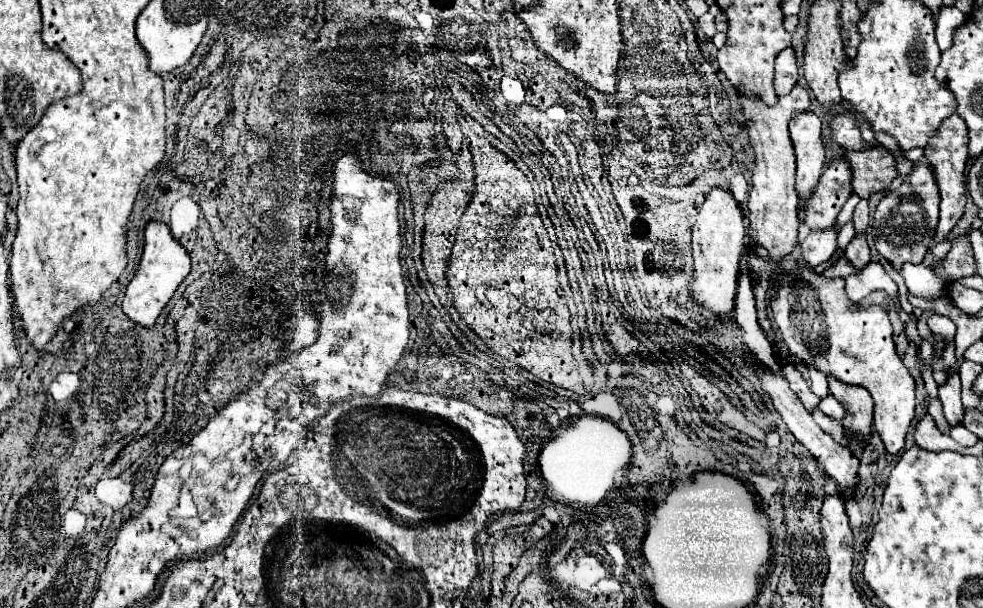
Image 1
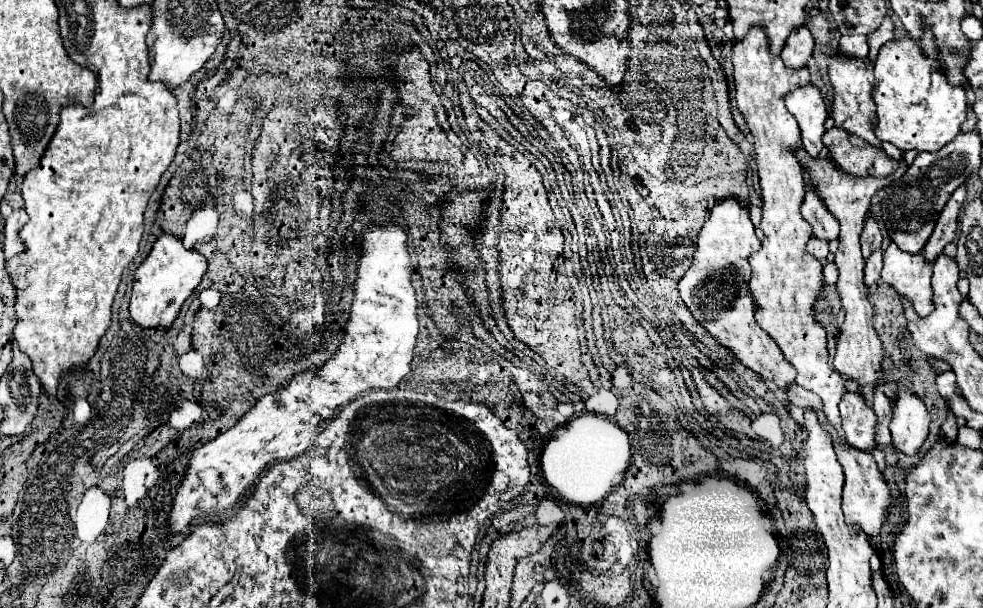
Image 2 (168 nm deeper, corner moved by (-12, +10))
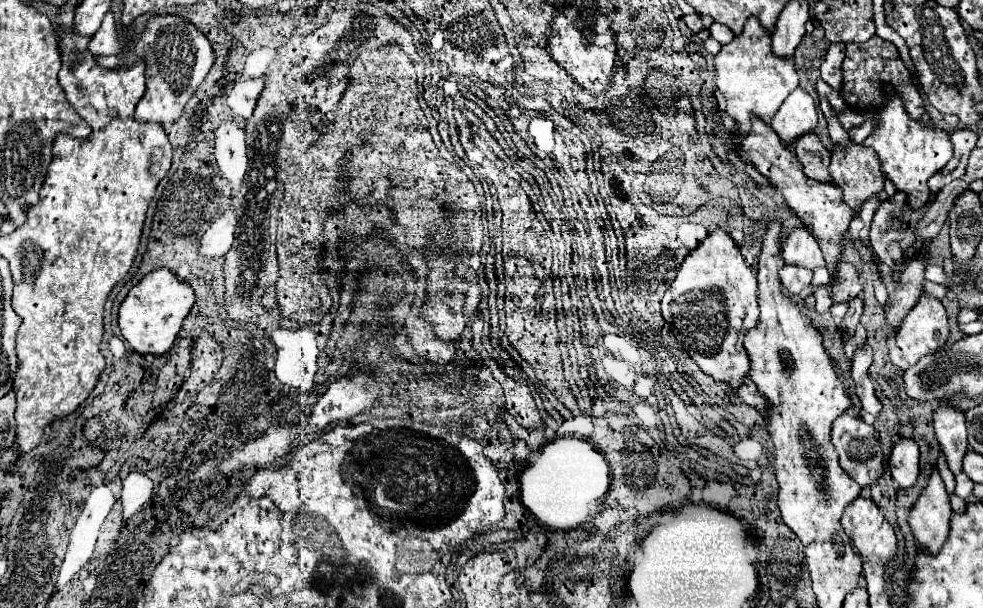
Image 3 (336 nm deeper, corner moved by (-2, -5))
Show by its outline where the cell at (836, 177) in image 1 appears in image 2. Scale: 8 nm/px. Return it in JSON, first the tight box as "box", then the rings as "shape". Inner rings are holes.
{"box":[800,190,838,240],"shape":[[[808,190],[800,208],[804,220],[812,226],[812,236],[820,240],[836,240],[838,238],[838,222],[830,212],[826,212],[826,206],[818,200],[814,190]]]}

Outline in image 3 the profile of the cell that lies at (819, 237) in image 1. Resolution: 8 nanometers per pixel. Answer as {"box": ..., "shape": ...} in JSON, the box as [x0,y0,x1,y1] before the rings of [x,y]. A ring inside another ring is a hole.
{"box":[780,265,814,295],"shape":[[[786,265],[780,271],[780,279],[782,279],[784,289],[794,295],[798,295],[812,281],[812,275],[814,275],[814,271],[808,271],[808,269],[796,267],[796,265]]]}

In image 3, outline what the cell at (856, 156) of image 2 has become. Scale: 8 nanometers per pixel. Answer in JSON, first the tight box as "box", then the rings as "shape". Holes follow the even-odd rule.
{"box":[792,133,832,183],"shape":[[[814,133],[802,135],[794,145],[792,151],[798,155],[800,163],[804,165],[804,173],[810,179],[830,183],[832,175],[828,173],[828,163],[830,161],[830,151],[820,143],[820,139]]]}

